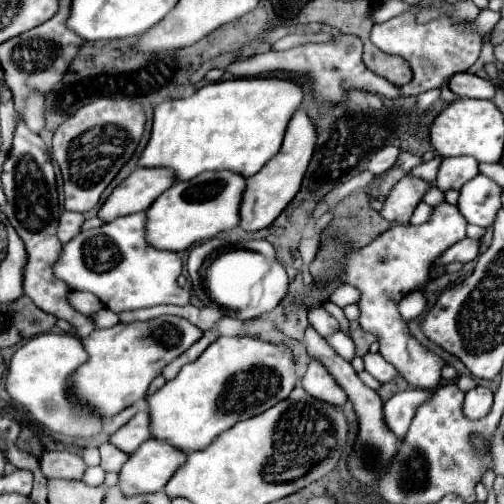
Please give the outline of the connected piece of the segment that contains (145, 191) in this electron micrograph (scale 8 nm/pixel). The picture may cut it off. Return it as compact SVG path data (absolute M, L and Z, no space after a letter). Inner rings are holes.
M137 169L113 189L97 217L105 223L111 223L117 217L147 211L151 203L173 183L175 177L169 169Z

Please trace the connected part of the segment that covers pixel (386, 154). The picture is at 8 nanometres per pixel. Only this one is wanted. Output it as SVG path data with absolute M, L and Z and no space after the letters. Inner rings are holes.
M387 145L383 149L379 149L373 159L369 161L369 171L373 175L379 175L379 173L385 173L387 169L391 169L397 161L397 155L399 155L399 149L395 145Z

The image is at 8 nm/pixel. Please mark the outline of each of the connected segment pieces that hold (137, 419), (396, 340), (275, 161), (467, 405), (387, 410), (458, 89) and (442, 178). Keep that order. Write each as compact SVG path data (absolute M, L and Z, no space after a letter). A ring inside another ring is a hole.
M139 411L139 413L135 413L135 417L129 423L125 423L119 431L115 431L109 437L109 443L119 447L121 451L133 453L149 437L151 437L151 433L149 433L149 415L147 415L147 411Z
M441 203L433 209L433 217L429 223L423 225L393 225L387 231L379 233L367 247L361 251L347 251L343 243L331 241L327 243L311 263L309 271L311 275L321 283L321 275L331 273L333 269L343 269L341 281L349 283L357 289L361 289L359 309L361 317L359 323L363 331L377 335L379 339L379 353L397 367L401 377L405 377L411 385L419 389L435 389L441 381L441 369L447 365L439 355L423 347L407 329L407 321L401 317L397 305L399 301L409 295L415 289L421 289L431 279L431 269L443 251L447 247L455 245L465 237L467 221L463 221L463 215L455 205Z
M297 111L285 131L283 145L275 157L271 157L263 169L251 177L247 177L241 207L239 207L239 217L241 217L241 229L243 231L259 231L269 227L275 217L287 207L287 203L297 195L303 175L307 171L311 153L315 147L315 129L307 117L305 111Z
M475 387L465 393L463 413L467 413L467 419L481 419L491 411L493 405L493 393L487 387Z
M409 389L409 391L395 393L383 405L383 415L385 415L387 427L399 439L403 439L403 435L409 431L409 425L411 425L411 419L415 415L417 407L423 405L429 397L433 397L431 391L419 391L419 389Z
M455 73L449 79L449 87L459 97L475 97L475 99L493 99L497 91L491 79L483 79L473 73Z
M451 157L443 159L435 185L441 191L449 189L461 189L469 179L473 179L479 173L479 163L473 157Z

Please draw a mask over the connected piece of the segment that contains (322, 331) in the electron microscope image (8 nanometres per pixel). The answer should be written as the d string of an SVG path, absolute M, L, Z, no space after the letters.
M323 307L309 309L307 315L309 315L309 323L319 331L319 335L327 337L327 335L333 335L335 331L339 331L339 323Z

